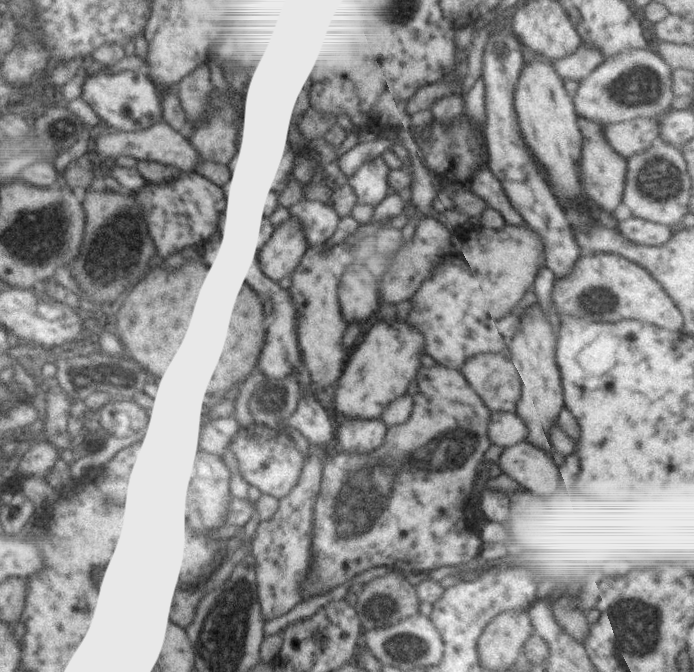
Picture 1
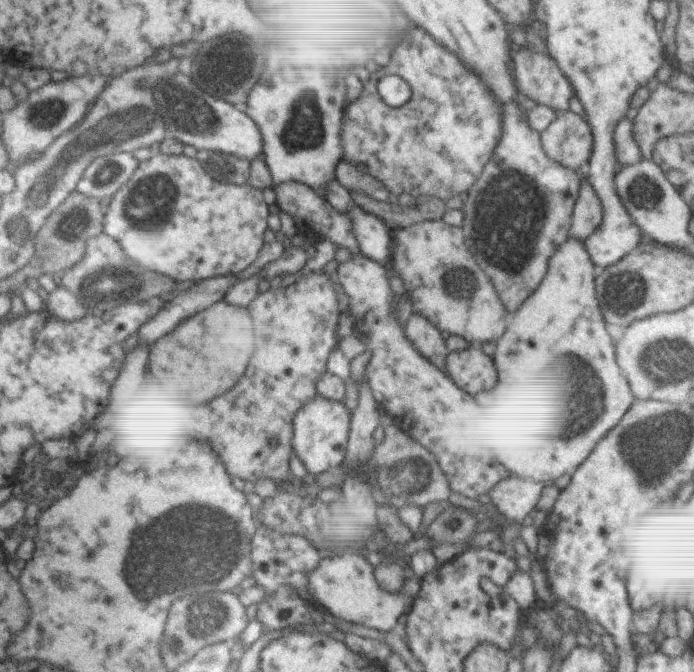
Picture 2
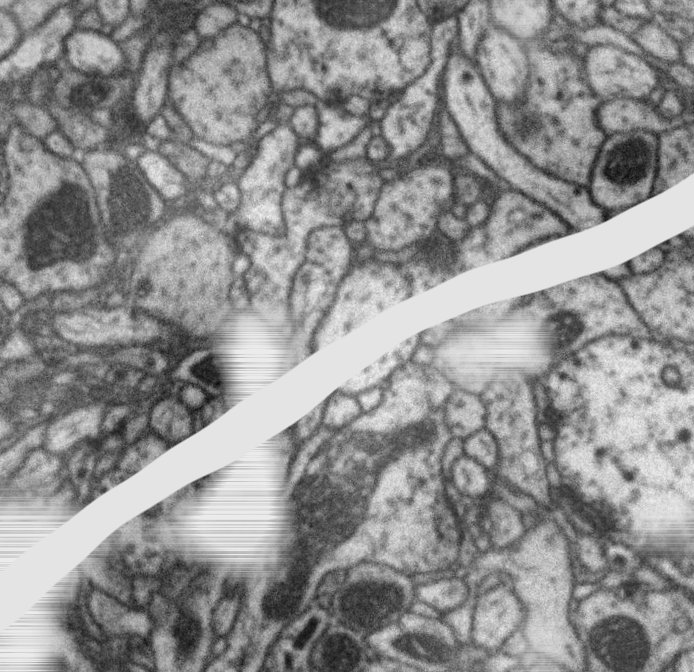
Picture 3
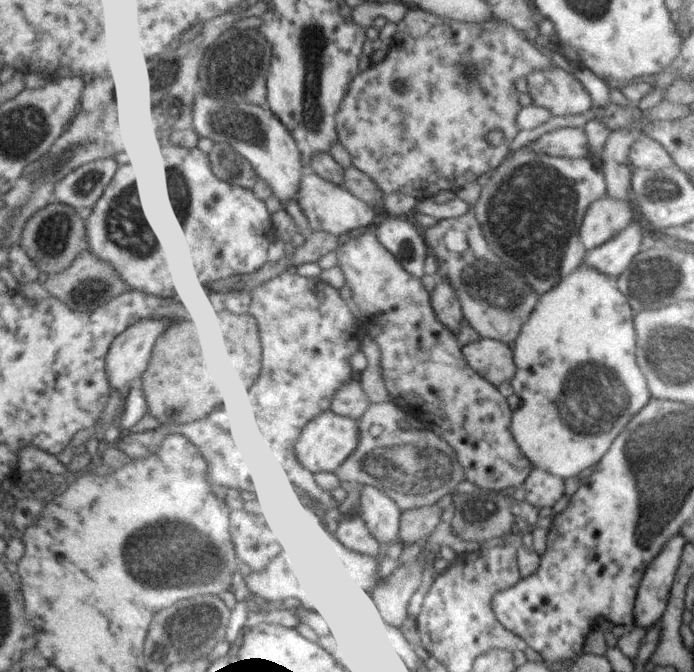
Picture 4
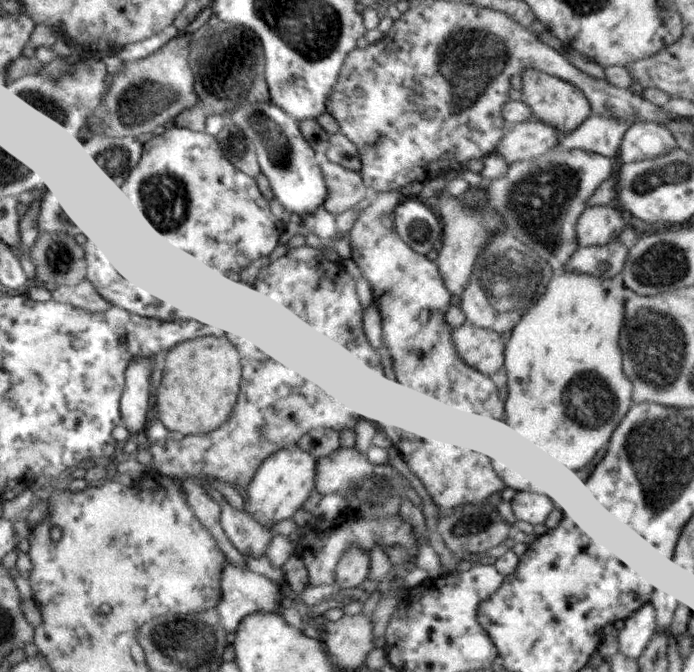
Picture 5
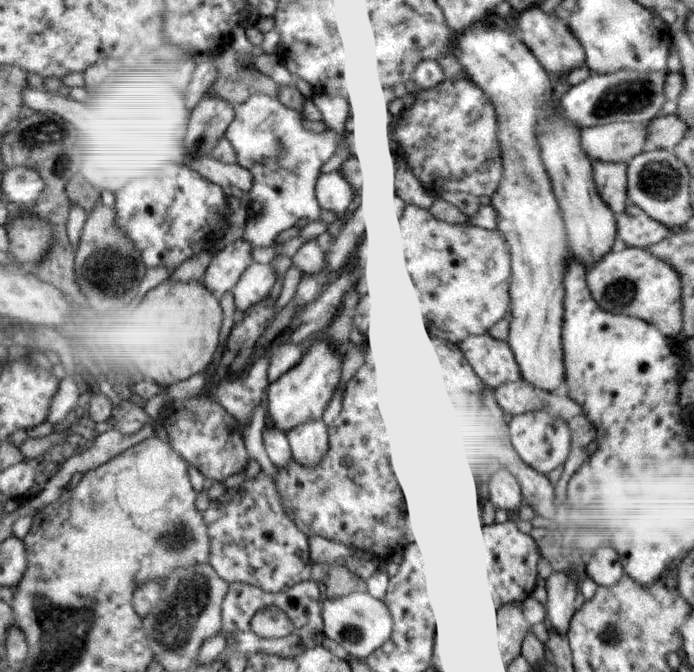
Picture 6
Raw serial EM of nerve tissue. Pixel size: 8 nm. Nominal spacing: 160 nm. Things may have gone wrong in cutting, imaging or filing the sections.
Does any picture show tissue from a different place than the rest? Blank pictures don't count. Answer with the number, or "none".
none

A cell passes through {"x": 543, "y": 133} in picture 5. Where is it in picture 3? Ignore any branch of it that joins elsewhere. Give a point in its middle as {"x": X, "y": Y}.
{"x": 615, "y": 117}

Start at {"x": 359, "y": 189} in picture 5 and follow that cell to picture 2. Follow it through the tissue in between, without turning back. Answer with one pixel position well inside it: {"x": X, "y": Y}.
{"x": 315, "y": 216}

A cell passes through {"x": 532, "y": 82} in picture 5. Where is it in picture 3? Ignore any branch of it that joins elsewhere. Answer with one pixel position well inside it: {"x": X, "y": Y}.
{"x": 522, "y": 6}

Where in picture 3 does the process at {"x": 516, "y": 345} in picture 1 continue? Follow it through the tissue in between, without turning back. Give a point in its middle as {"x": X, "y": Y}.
{"x": 512, "y": 420}

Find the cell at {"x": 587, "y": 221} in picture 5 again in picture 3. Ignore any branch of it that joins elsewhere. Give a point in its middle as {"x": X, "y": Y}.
{"x": 554, "y": 126}

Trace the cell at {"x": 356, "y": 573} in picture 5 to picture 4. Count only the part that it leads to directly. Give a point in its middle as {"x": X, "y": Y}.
{"x": 383, "y": 517}

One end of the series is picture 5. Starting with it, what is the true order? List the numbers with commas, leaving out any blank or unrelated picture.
5, 4, 2, 6, 1, 3

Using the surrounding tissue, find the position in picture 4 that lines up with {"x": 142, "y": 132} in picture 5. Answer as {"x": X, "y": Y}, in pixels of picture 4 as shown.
{"x": 115, "y": 156}

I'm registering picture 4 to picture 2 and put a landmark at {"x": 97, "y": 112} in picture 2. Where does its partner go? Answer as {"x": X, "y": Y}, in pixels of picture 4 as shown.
{"x": 82, "y": 118}

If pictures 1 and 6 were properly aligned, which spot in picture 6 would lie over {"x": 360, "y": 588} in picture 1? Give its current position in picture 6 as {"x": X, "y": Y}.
{"x": 317, "y": 574}

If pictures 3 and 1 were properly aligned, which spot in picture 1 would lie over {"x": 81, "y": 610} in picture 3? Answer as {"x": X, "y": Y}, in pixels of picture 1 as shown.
{"x": 38, "y": 589}

